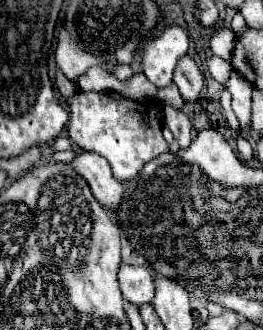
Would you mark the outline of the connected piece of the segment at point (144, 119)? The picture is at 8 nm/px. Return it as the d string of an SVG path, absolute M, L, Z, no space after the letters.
M77 92L65 102L69 106L67 134L71 142L103 156L119 182L131 180L143 164L169 150L161 134L161 104L157 100L131 100L115 92Z

